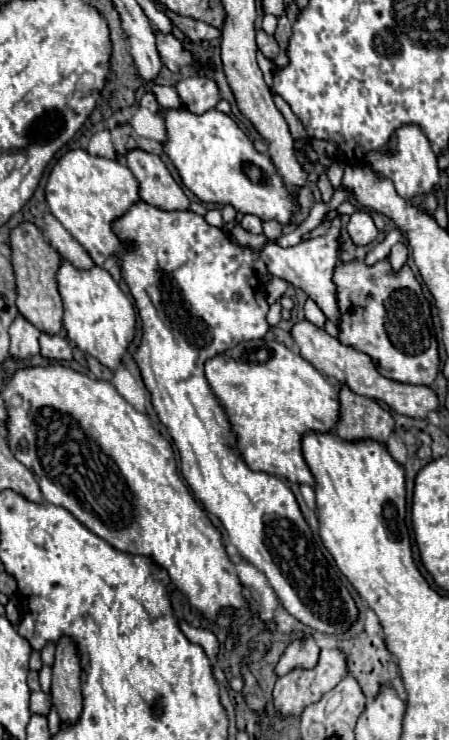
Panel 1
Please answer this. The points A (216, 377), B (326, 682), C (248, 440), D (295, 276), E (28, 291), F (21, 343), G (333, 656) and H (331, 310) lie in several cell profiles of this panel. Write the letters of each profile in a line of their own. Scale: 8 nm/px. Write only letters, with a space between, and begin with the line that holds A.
A C
B G
D H
E
F

